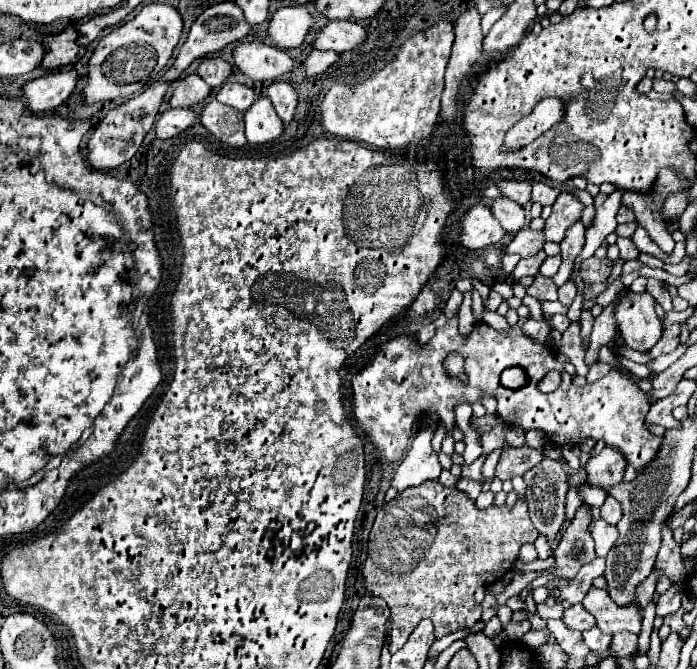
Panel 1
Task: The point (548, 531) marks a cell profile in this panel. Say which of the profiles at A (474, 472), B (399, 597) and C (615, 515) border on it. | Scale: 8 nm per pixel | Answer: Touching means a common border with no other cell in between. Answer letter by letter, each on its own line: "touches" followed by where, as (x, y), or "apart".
A: apart
B: touches (529, 516)
C: apart

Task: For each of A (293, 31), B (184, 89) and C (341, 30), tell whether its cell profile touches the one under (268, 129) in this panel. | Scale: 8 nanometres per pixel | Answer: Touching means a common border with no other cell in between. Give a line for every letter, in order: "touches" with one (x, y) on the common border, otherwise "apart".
A: apart
B: apart
C: apart

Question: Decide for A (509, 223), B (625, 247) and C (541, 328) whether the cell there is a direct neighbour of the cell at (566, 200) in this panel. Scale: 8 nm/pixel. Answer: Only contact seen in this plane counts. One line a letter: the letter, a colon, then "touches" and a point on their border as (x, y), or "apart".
A: apart
B: apart
C: apart

